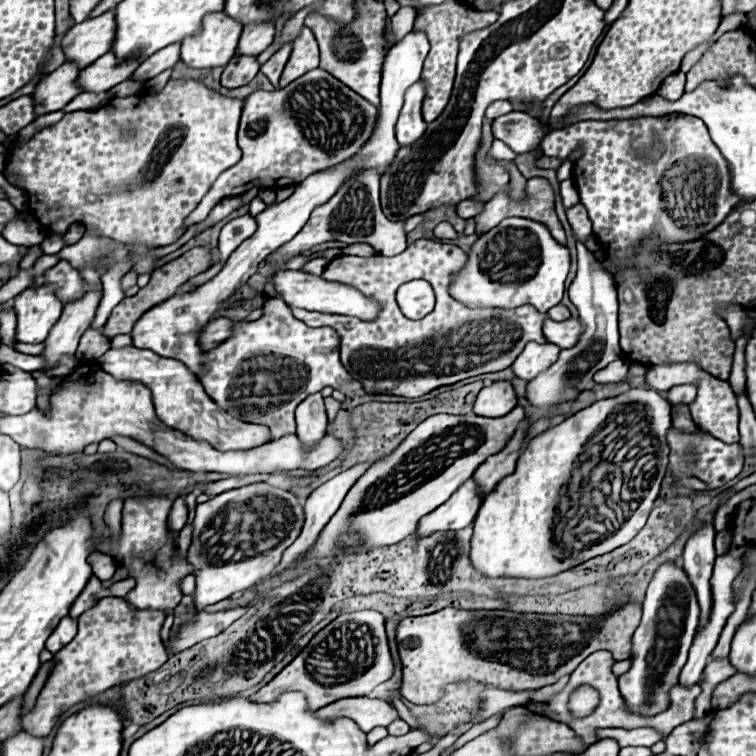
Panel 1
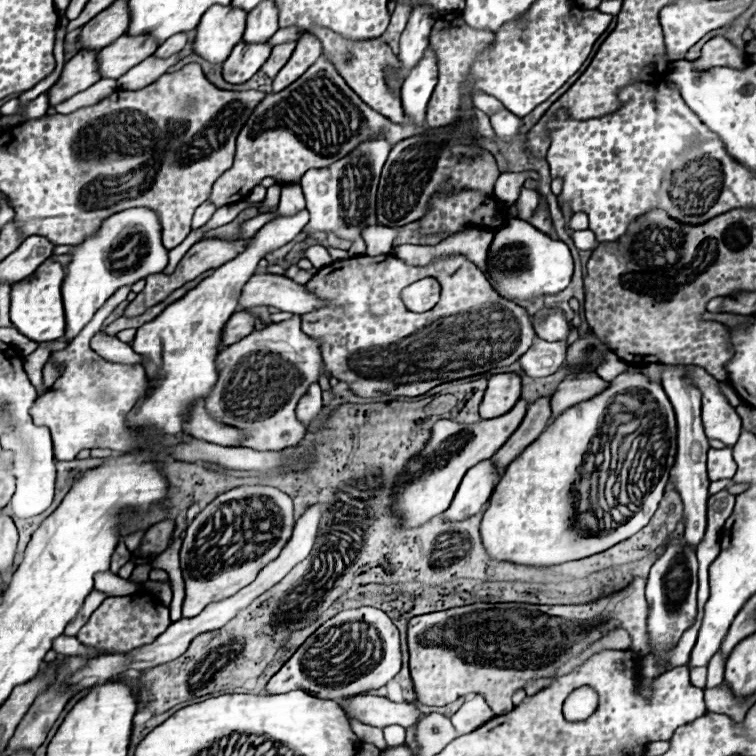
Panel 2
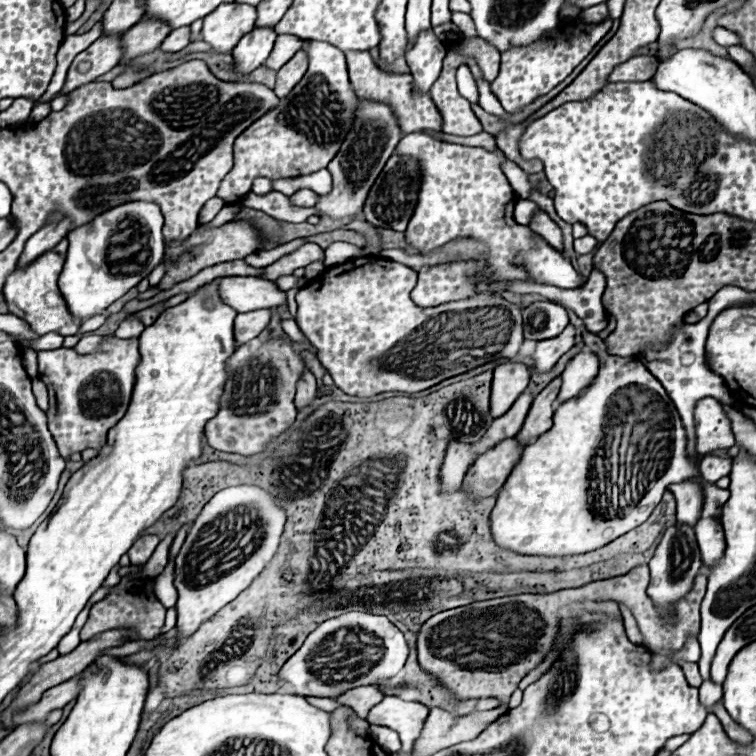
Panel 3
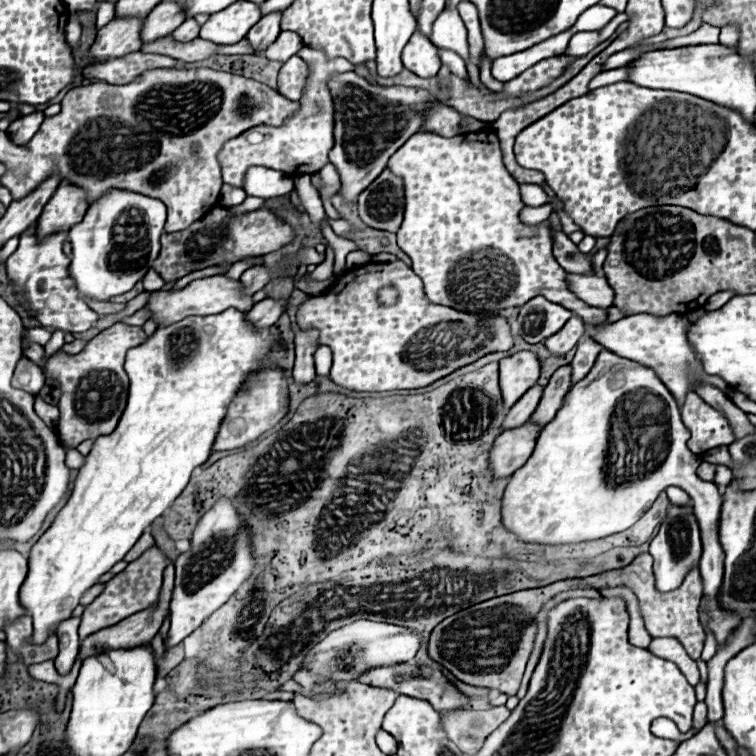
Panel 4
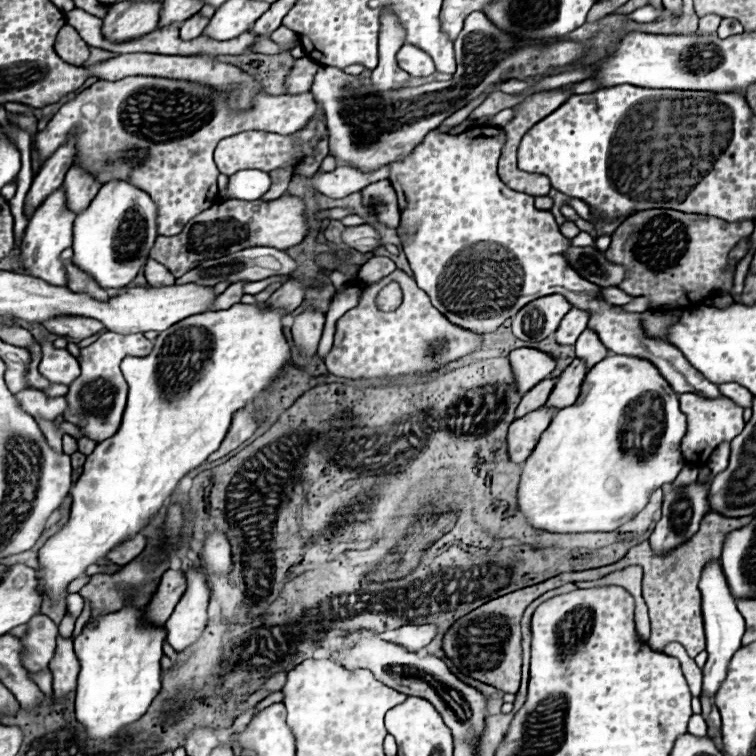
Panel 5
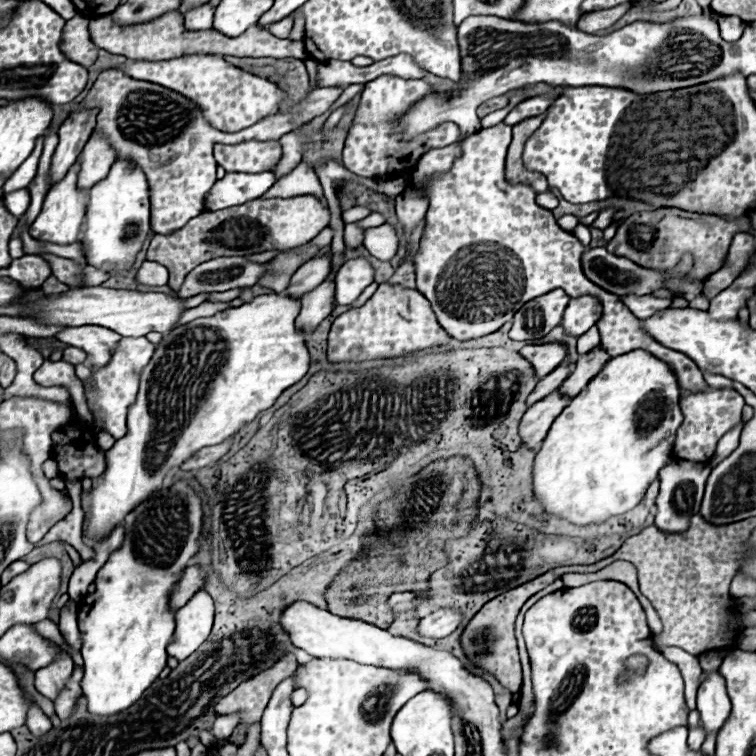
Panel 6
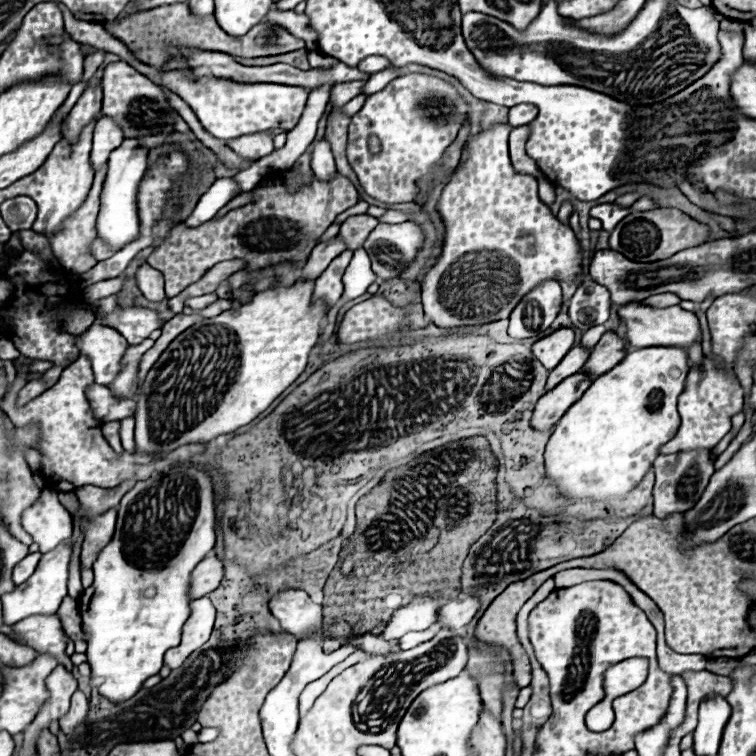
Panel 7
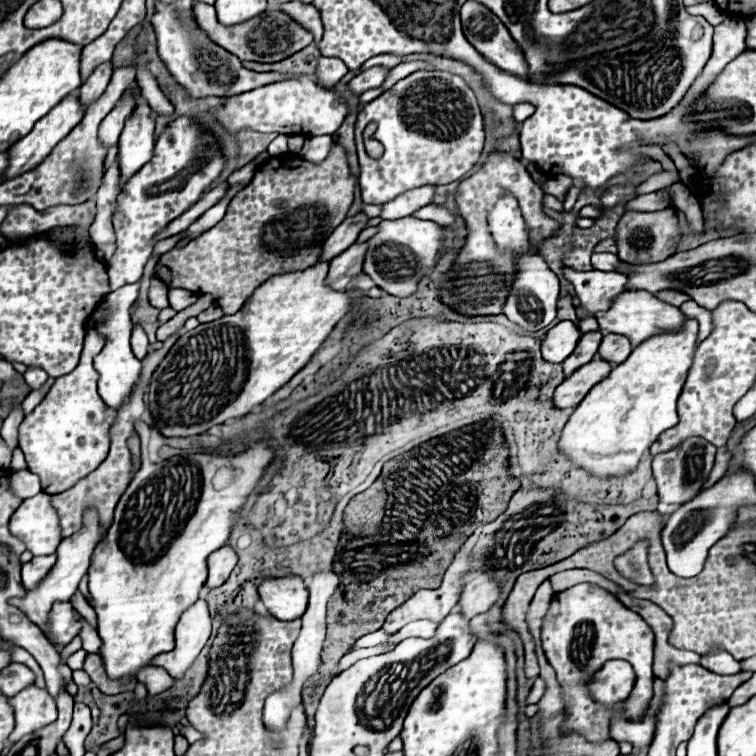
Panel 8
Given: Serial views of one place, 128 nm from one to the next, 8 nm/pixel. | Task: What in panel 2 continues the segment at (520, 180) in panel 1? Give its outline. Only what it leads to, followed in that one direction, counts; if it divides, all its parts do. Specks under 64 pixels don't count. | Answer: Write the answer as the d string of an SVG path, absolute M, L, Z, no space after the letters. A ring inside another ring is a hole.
M522 186L518 200L516 200L516 208L524 220L528 220L528 216L536 210L536 204L538 204L538 192Z

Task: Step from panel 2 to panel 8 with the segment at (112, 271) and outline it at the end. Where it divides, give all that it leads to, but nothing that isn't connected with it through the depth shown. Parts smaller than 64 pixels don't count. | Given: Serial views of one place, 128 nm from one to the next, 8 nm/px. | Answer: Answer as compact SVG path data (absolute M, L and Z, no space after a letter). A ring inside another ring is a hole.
M144 102L136 108L136 116L126 120L124 132L118 142L118 164L120 164L120 190L124 184L152 158L154 150L154 118L152 110Z

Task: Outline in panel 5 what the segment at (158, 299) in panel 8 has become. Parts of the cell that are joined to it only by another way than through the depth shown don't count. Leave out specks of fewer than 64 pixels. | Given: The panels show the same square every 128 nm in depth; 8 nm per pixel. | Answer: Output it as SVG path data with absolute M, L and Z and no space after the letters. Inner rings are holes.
M150 260L144 268L144 276L148 280L148 286L154 286L154 288L160 288L160 286L172 286L174 284L174 276L162 266L158 264L156 260Z

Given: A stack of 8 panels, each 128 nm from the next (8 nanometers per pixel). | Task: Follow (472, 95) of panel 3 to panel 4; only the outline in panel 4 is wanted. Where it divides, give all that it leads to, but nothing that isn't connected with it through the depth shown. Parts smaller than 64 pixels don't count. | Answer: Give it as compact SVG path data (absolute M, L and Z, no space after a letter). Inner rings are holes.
M440 50L440 58L442 58L442 64L448 64L448 66L450 66L452 74L456 74L456 76L462 78L462 80L466 80L466 66L464 66L464 60L462 60L458 54Z

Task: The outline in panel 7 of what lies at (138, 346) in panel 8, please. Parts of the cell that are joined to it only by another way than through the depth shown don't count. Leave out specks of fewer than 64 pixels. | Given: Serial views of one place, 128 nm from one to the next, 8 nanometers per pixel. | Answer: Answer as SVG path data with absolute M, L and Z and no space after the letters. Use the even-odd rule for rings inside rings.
M118 304L112 312L102 316L102 322L116 328L130 344L136 344L148 338L152 330L162 328L160 314L148 306Z

